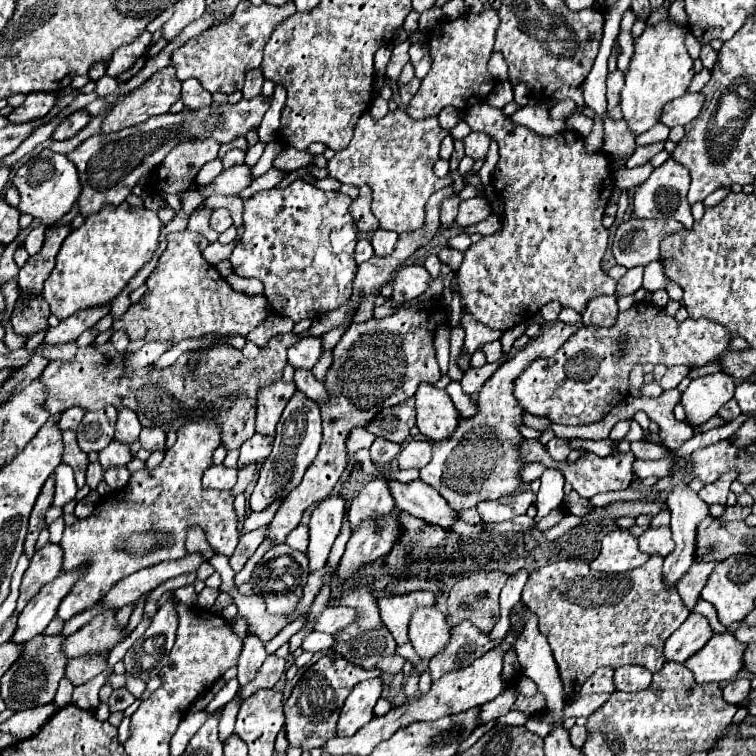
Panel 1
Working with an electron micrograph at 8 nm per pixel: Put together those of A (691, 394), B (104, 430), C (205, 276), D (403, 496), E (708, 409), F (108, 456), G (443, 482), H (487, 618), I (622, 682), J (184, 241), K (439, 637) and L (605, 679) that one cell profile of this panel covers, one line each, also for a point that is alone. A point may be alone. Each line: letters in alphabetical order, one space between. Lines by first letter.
A E
B
C J
D
F
G
H
I
K
L

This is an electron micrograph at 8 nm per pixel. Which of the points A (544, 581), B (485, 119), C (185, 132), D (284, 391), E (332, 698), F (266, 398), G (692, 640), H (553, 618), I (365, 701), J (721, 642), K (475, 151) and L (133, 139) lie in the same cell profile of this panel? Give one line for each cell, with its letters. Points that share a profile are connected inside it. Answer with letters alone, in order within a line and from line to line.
A H
B
C L
D F
E
G
I
J
K

